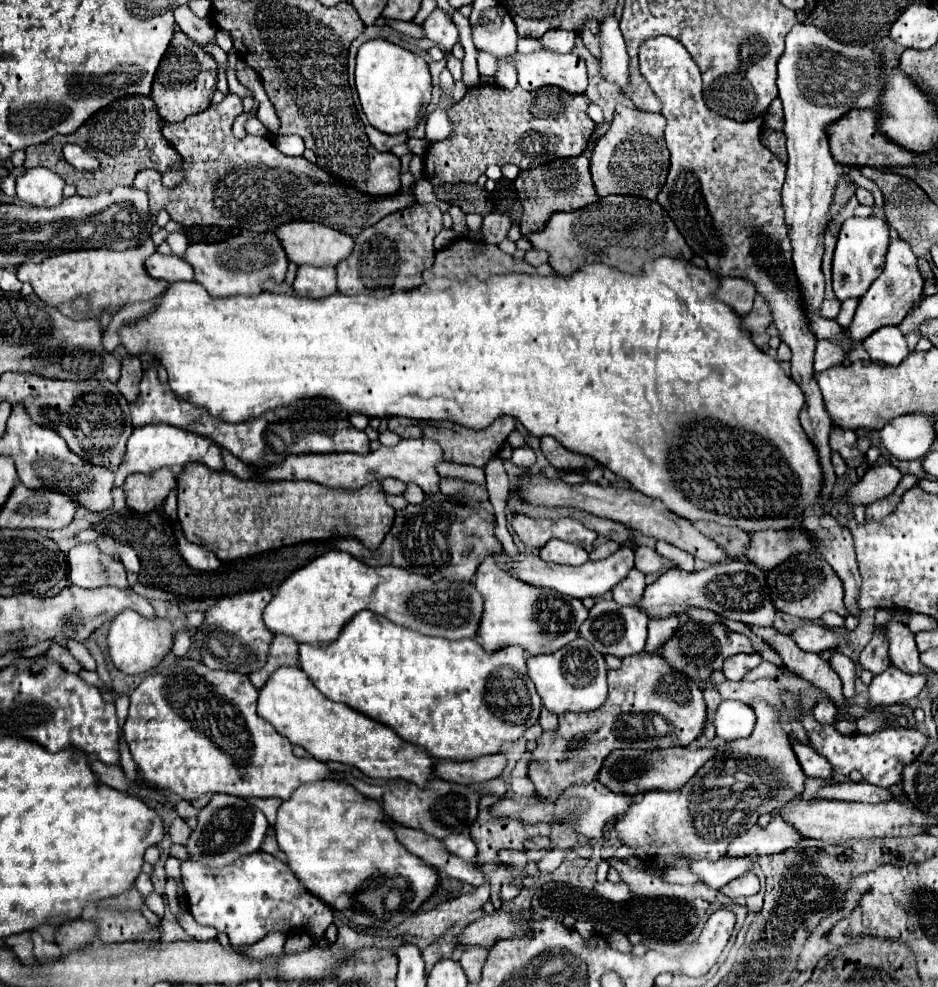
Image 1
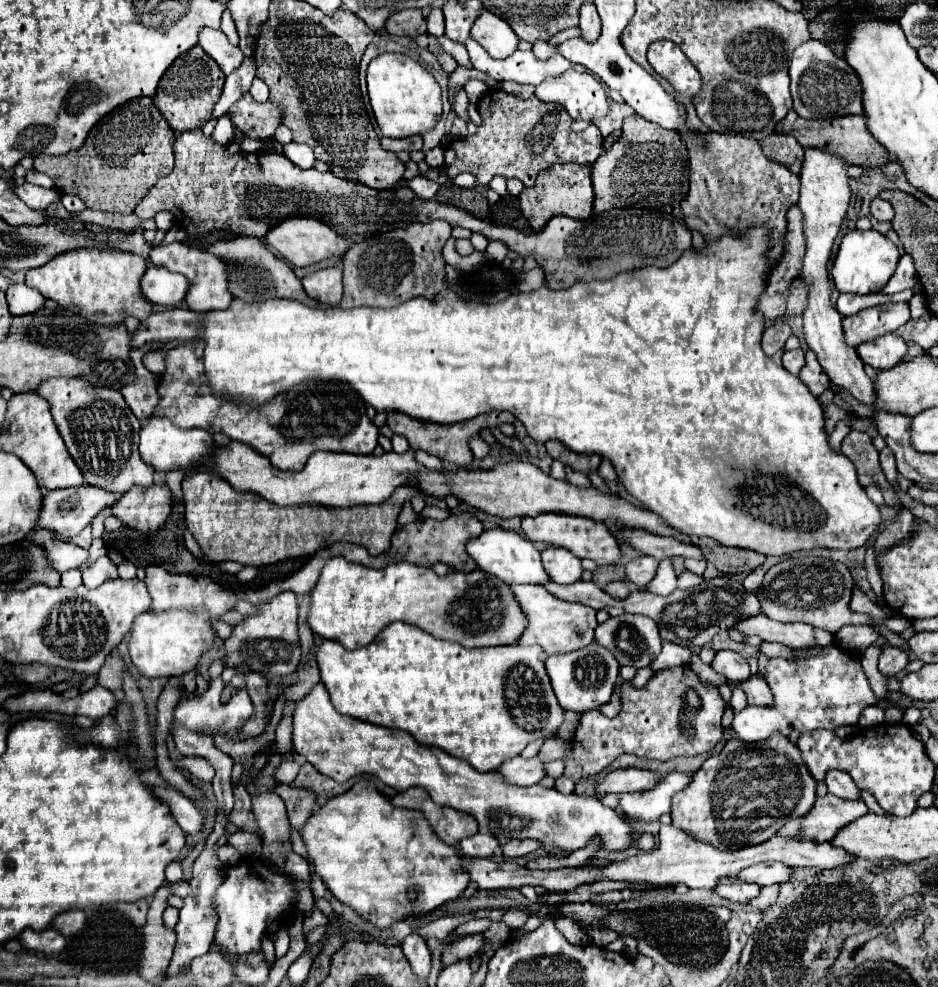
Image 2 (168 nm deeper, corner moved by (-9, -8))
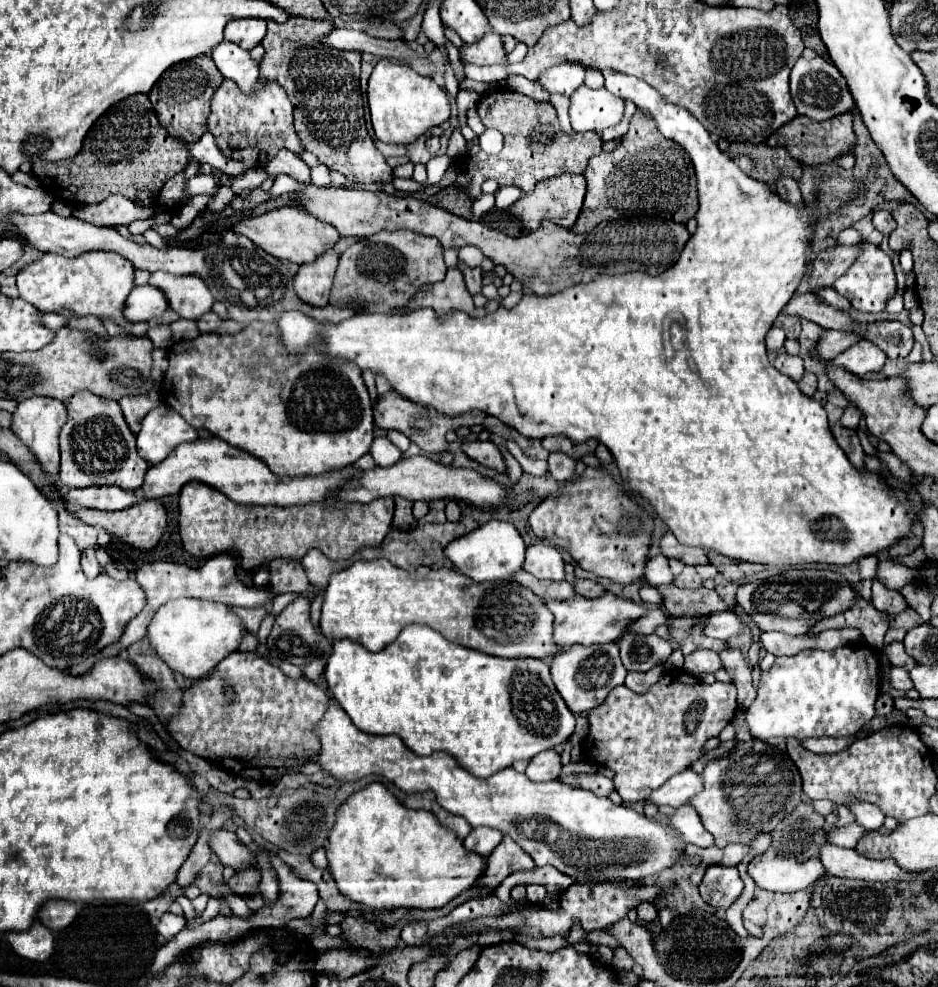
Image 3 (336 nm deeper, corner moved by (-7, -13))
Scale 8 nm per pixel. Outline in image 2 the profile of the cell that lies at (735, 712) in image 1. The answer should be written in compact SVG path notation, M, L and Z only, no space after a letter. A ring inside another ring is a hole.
M834 642L824 646L820 654L802 660L770 658L766 664L768 686L774 696L772 706L746 706L734 716L734 732L744 742L766 740L768 736L780 732L790 736L794 732L810 732L816 728L836 730L840 726L858 724L860 712L866 706L884 702L886 698L876 698L868 678L860 666L860 656L840 650Z

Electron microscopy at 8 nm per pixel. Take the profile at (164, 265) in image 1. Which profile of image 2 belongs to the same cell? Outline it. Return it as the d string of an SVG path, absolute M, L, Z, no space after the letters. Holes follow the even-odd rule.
M148 268L140 280L140 292L150 304L178 306L188 292L188 280L166 268Z

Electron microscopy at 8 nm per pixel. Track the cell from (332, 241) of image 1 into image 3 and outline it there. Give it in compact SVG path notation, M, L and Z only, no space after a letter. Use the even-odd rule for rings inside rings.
M290 205L272 209L268 213L252 217L252 219L242 219L242 221L234 223L232 229L238 235L250 237L250 241L256 243L260 249L264 249L266 253L270 253L278 259L288 259L290 263L296 263L296 265L314 263L318 259L318 255L332 249L334 243L340 239L338 231L332 225L326 225L324 221L318 221L310 213L290 207Z

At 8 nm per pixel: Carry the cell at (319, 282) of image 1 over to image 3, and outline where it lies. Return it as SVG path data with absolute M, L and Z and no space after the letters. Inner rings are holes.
M326 251L312 265L300 265L294 277L294 289L304 303L310 305L328 305L332 279L336 273L338 255L334 251Z

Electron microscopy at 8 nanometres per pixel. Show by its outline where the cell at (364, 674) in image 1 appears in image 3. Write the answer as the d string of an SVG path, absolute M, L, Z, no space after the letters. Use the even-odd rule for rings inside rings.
M408 625L398 639L378 653L368 653L356 641L334 641L324 667L324 677L332 699L350 715L364 733L398 735L406 747L418 755L444 751L474 777L486 779L516 759L532 759L540 751L564 743L576 725L574 715L556 691L550 669L542 659L500 659L454 645L438 631L424 625Z

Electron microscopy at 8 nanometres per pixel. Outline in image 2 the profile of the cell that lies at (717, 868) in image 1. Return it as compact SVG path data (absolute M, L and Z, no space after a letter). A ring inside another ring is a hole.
M764 862L764 864L756 864L756 866L750 866L750 868L744 868L738 874L738 878L754 882L758 886L784 884L784 882L792 880L792 866L788 866L784 862Z

